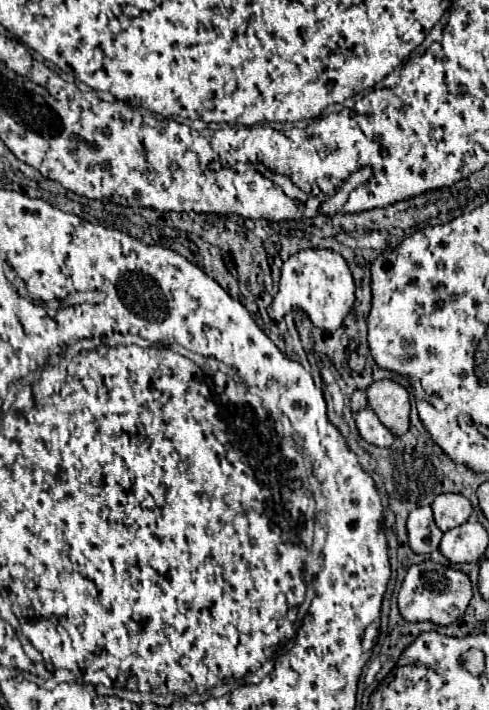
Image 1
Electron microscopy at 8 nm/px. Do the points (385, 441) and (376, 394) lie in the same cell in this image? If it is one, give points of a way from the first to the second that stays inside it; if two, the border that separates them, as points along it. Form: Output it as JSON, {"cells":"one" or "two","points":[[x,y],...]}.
{"cells":"two","points":[[368,406],[375,412],[379,421],[396,438]]}

